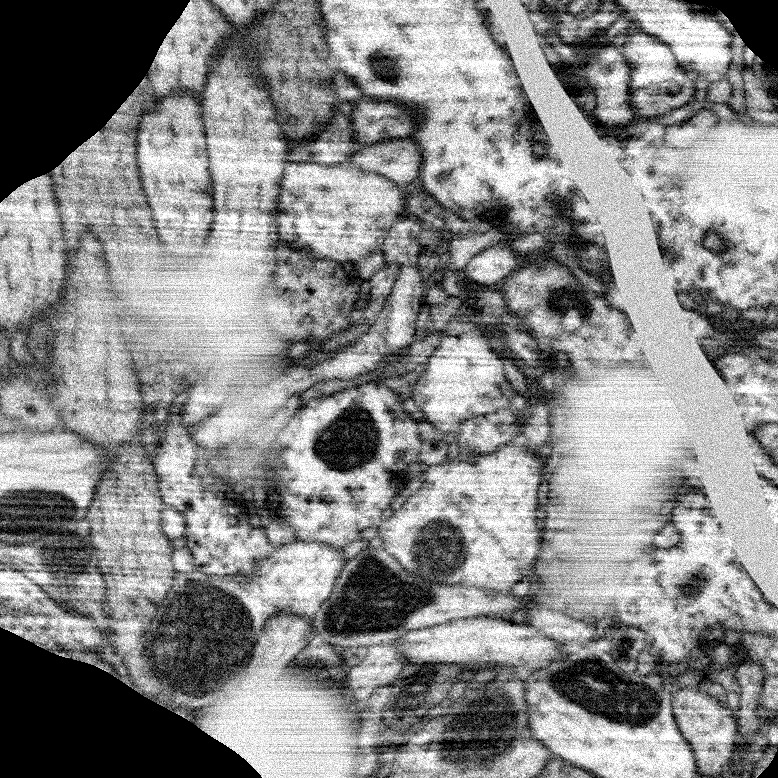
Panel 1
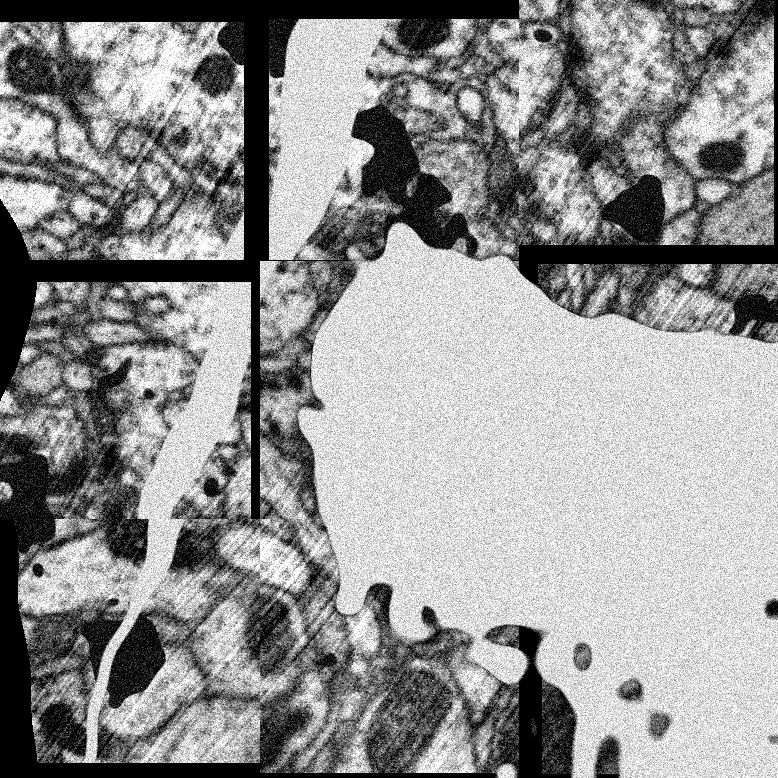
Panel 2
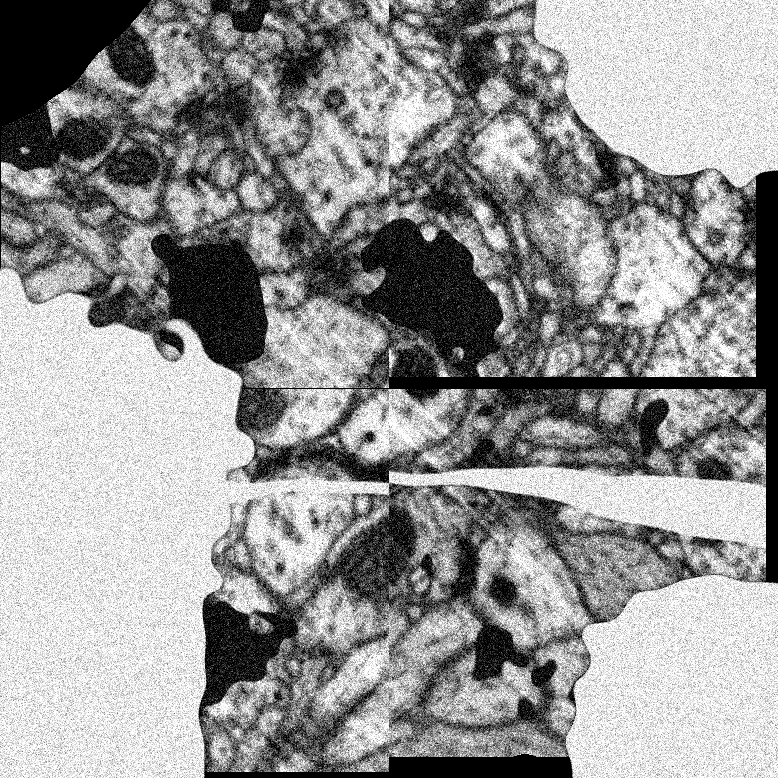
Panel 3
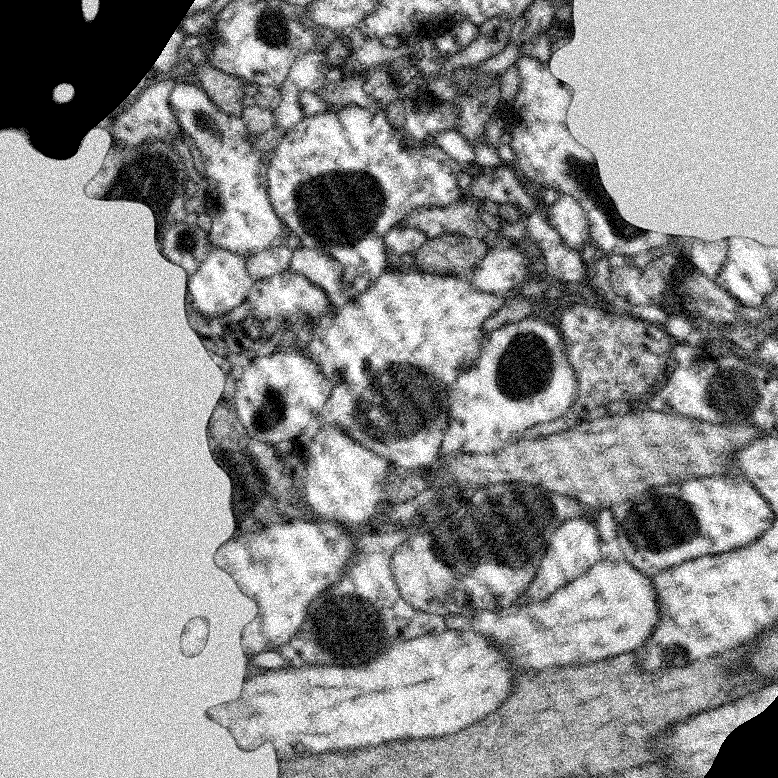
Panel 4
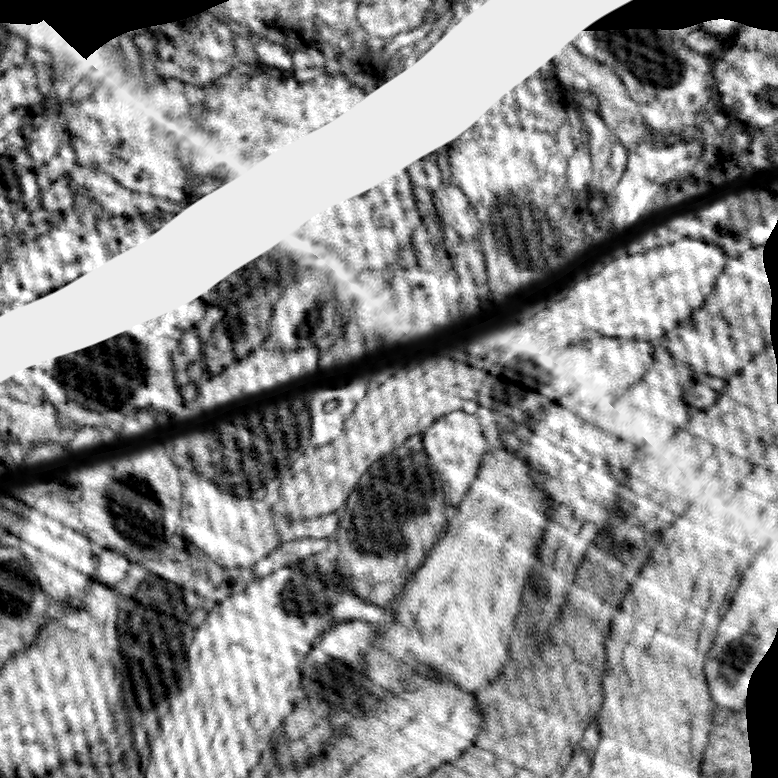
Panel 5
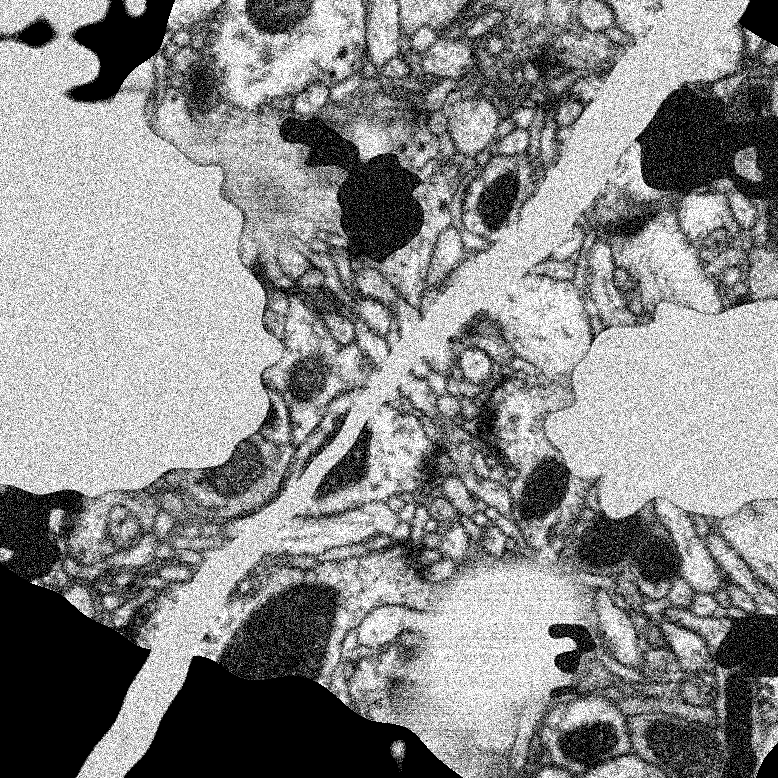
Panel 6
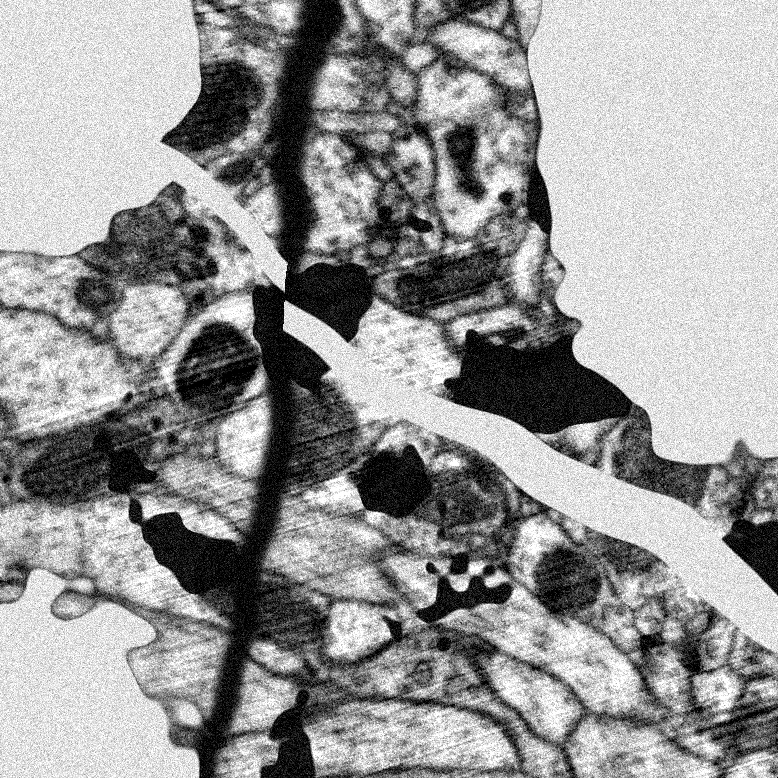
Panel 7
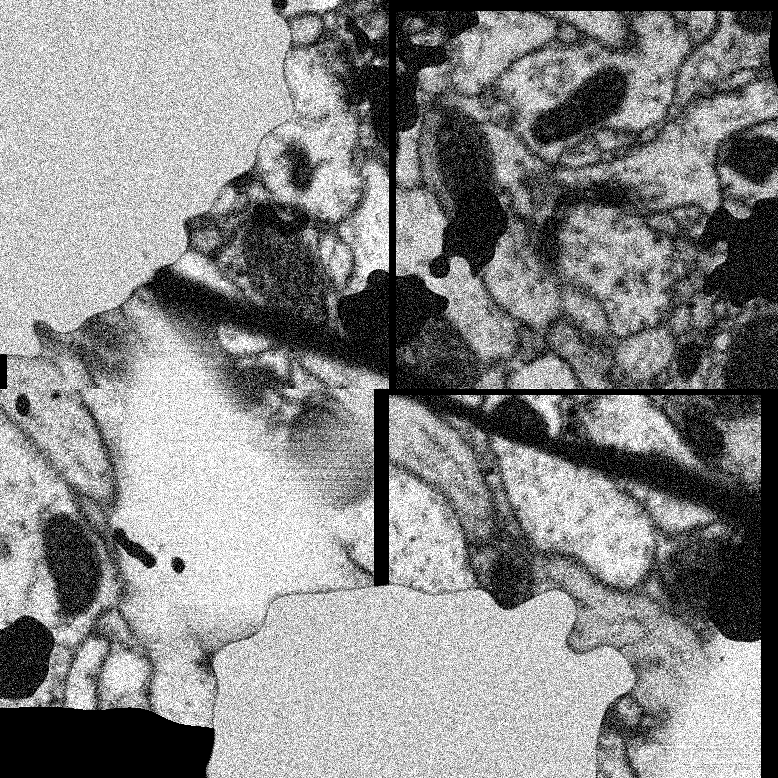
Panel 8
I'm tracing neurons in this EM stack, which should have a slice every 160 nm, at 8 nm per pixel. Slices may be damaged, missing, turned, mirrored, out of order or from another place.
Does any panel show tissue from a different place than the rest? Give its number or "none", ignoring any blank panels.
6

